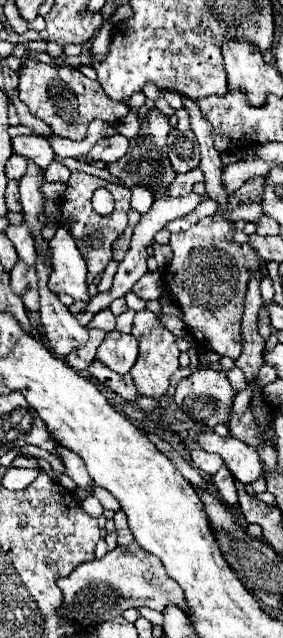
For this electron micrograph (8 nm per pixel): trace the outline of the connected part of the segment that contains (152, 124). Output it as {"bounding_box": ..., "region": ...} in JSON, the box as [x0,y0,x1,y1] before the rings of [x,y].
{"bounding_box":[106,110,178,198],"region":[[[150,110],[144,116],[144,124],[140,126],[140,132],[130,138],[130,146],[124,158],[106,164],[106,170],[118,178],[126,188],[134,188],[134,186],[144,186],[152,192],[154,198],[168,198],[166,188],[174,182],[174,178],[178,176],[172,168],[170,168],[170,160],[166,156],[166,138],[170,132],[170,124],[168,118],[164,114],[160,114],[158,110]]]}

